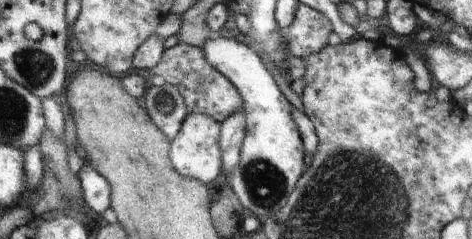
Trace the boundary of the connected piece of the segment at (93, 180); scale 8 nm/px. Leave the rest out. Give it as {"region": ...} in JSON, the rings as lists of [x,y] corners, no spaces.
{"region":[[[84,164],[79,176],[86,204],[99,214],[112,208],[112,186],[91,164]]]}

